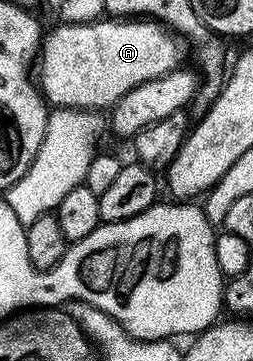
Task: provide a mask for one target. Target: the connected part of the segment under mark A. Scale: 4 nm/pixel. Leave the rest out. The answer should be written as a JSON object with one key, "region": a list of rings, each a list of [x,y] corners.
{"region":[[[103,17],[92,23],[58,25],[42,40],[40,66],[36,71],[40,89],[47,104],[55,108],[113,108],[132,89],[159,79],[179,66],[177,41],[157,21],[131,22],[126,17]]]}

